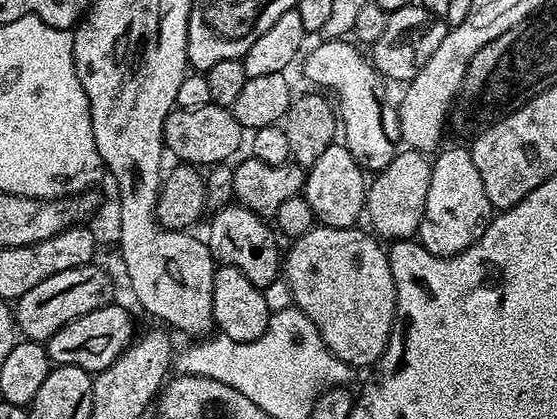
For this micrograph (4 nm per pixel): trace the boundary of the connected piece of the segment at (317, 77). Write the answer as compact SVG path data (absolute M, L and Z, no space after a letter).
M344 38L320 42L320 45L308 57L307 55L303 57L303 60L305 59L304 76L312 83L309 85L320 90L327 90L334 97L338 105L338 120L342 125L343 143L348 145L350 154L354 154L361 168L375 174L381 172L395 158L398 145L390 144L394 134L388 134L388 130L384 128L386 108L380 96L372 88L374 80L378 79L374 76L381 76L381 74L372 65L371 59L365 53L364 56L360 53L363 51L355 43L347 44L348 42Z

